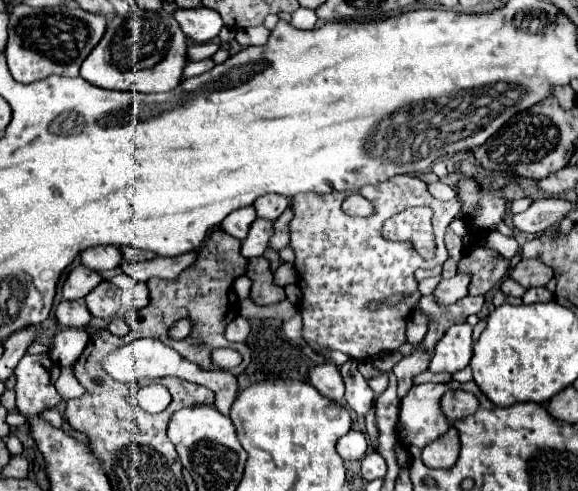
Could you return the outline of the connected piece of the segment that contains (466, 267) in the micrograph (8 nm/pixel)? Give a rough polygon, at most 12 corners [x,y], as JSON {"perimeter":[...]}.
{"perimeter":[[489,248],[469,250],[459,272],[471,274],[471,296],[487,294],[509,262]]}

